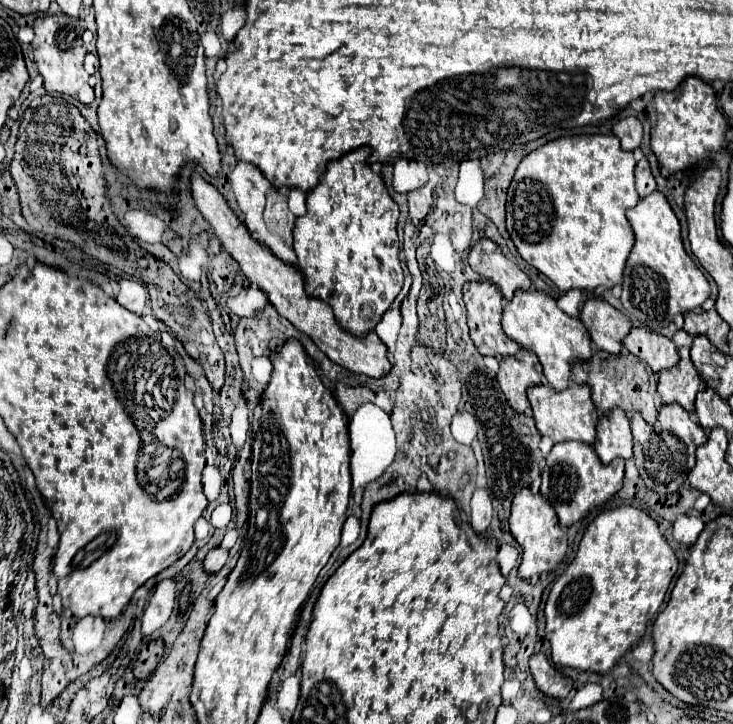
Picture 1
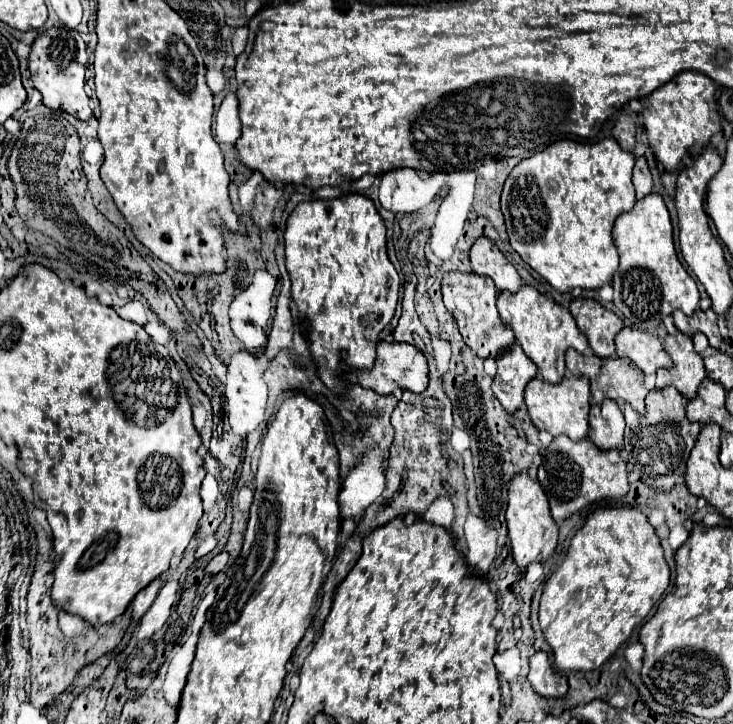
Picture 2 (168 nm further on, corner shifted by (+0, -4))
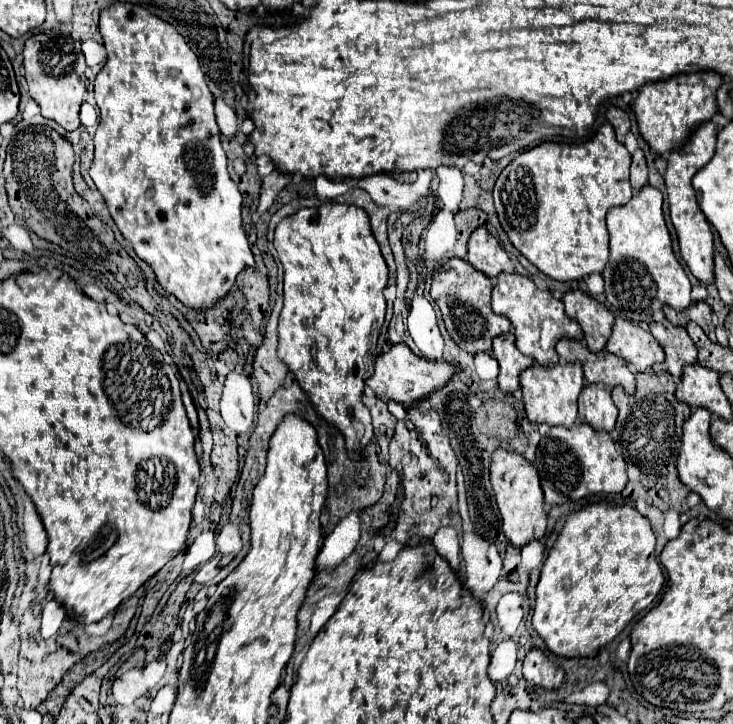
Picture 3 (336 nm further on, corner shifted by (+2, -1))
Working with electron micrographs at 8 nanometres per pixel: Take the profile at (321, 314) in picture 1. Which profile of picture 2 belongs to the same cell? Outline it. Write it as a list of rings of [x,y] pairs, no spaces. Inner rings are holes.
[[[379,341],[377,343],[377,359],[375,359],[375,365],[371,369],[353,371],[349,367],[343,367],[343,371],[345,371],[345,375],[351,375],[351,377],[355,373],[355,379],[359,385],[373,389],[381,395],[393,393],[395,387],[409,389],[413,393],[421,393],[427,389],[427,359],[425,359],[425,355],[421,355],[421,351],[417,351],[413,345],[407,345],[407,343]]]

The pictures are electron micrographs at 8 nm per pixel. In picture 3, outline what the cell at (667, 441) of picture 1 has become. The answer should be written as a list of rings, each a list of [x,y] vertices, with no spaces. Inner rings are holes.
[[[653,370],[635,374],[637,390],[635,394],[625,394],[621,386],[613,388],[611,396],[615,406],[619,408],[617,424],[611,432],[611,438],[617,442],[621,454],[625,456],[625,462],[635,464],[645,474],[653,476],[665,476],[675,474],[675,462],[681,448],[681,434],[683,434],[683,422],[691,416],[691,410],[685,402],[679,402],[675,398],[675,380],[669,372],[655,374]]]

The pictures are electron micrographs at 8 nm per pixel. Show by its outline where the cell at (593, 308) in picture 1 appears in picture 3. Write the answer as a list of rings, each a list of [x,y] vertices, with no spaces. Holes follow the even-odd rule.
[[[569,290],[563,296],[565,314],[579,322],[585,332],[585,344],[593,352],[601,352],[609,340],[613,328],[613,314],[605,304],[593,300],[581,290]]]

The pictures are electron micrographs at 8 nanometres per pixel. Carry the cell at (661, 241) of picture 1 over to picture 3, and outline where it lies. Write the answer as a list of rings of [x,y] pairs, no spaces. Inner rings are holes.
[[[645,186],[625,206],[611,208],[607,212],[611,244],[609,262],[601,274],[605,280],[605,296],[611,312],[631,322],[649,322],[653,314],[653,300],[669,304],[677,312],[691,304],[691,282],[673,254],[661,204],[661,192],[653,186]]]

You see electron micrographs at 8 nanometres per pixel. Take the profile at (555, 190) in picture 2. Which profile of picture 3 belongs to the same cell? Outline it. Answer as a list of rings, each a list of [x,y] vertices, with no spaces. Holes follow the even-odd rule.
[[[605,122],[597,134],[581,144],[543,142],[531,150],[521,152],[499,174],[493,198],[499,214],[499,222],[507,232],[511,244],[541,272],[553,280],[569,282],[583,280],[593,272],[603,272],[609,260],[609,236],[605,226],[605,214],[611,206],[625,206],[631,200],[629,184],[631,154],[617,142],[613,126]]]

